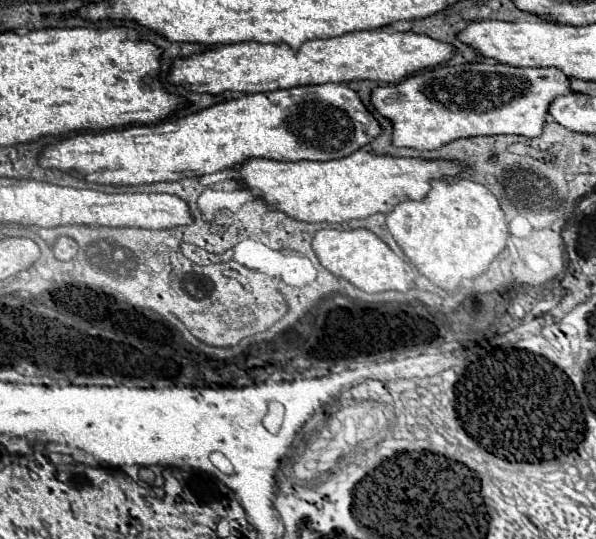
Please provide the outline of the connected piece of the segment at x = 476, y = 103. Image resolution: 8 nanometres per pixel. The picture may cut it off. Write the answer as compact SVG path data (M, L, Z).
M465 63L465 65L443 65L433 71L417 73L405 77L397 85L375 87L371 93L373 107L391 121L393 127L393 145L395 147L411 147L419 151L439 149L449 141L461 137L479 137L479 135L523 135L523 137L539 137L543 131L543 123L547 119L549 103L559 97L571 93L569 79L555 67L505 67L501 63Z

